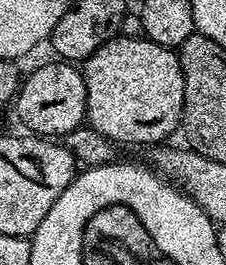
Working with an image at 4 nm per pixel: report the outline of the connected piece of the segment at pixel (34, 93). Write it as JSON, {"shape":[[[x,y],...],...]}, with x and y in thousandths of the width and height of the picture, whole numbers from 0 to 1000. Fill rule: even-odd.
{"shape":[[[327,238],[186,245],[80,328],[71,400],[80,442],[128,498],[208,525],[274,525],[381,457],[381,294]]]}

